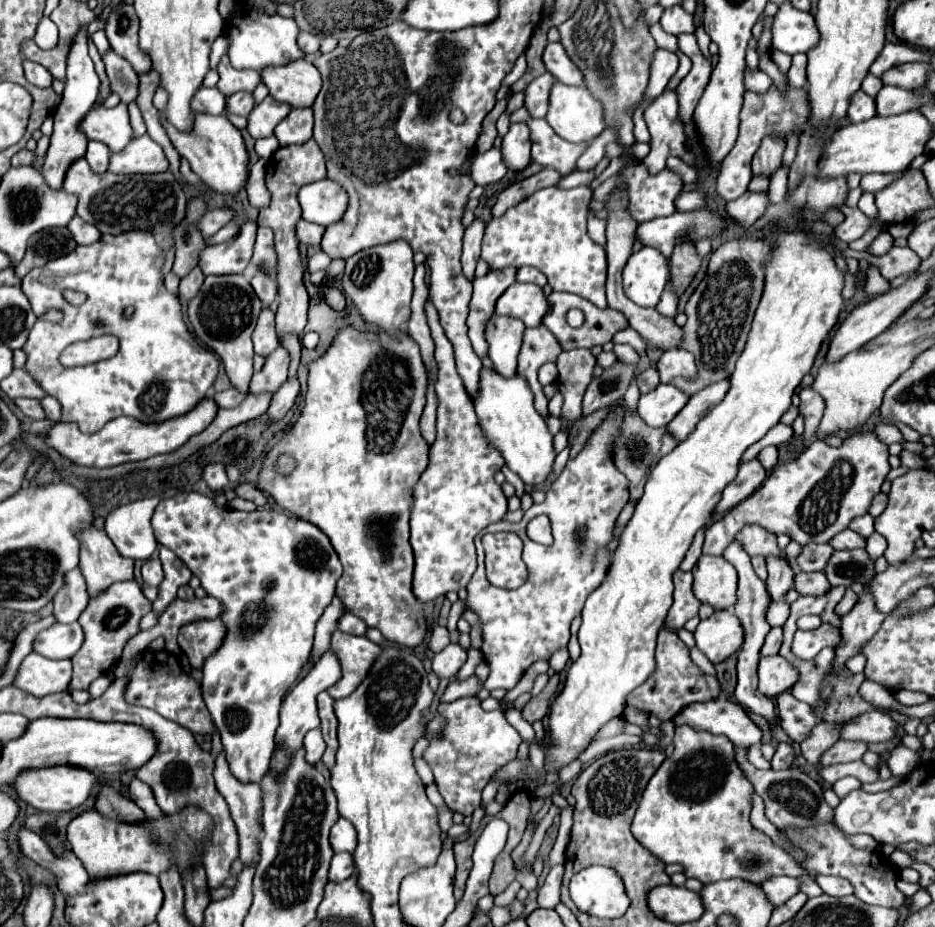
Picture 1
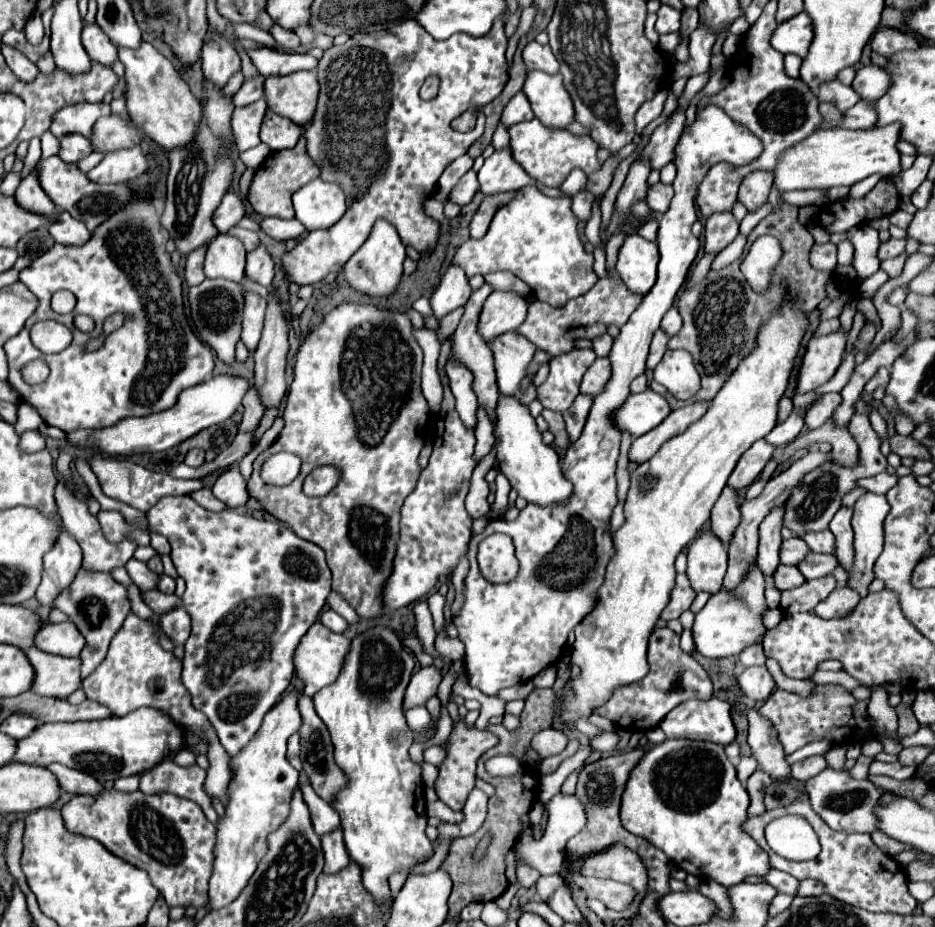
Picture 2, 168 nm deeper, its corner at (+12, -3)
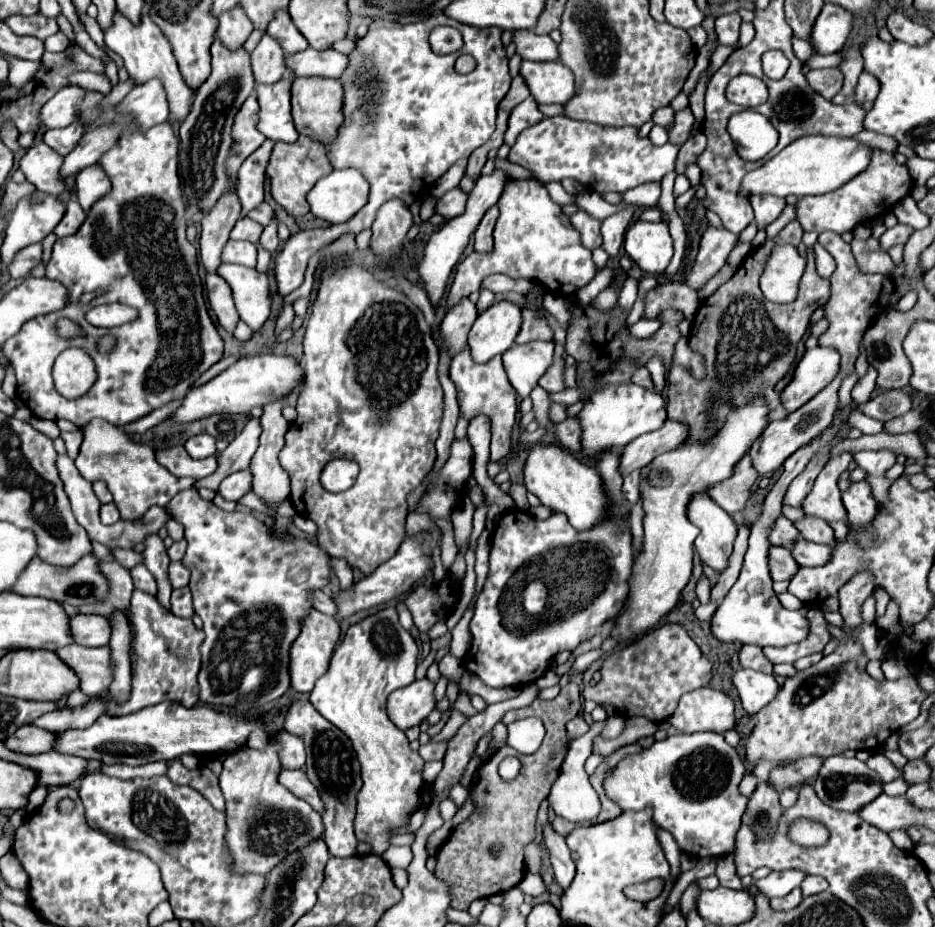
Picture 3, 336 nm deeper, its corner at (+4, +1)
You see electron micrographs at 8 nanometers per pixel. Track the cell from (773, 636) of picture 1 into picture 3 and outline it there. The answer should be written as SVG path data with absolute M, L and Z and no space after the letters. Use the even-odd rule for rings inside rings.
M742 646L740 664L742 664L742 668L750 668L750 670L772 674L772 662L768 662L768 658L764 656L760 646Z

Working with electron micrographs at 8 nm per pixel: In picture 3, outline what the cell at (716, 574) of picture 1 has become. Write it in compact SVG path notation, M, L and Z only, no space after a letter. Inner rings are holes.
M696 494L688 506L688 518L700 528L696 538L696 550L700 560L716 574L726 570L732 554L732 542L736 538L736 524L720 506L712 502L708 494Z

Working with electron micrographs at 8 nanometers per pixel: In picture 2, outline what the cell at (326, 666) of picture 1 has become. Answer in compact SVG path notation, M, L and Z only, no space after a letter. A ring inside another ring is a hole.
M296 692L286 694L262 720L260 730L256 732L256 736L248 742L248 746L230 758L230 784L228 784L228 804L224 810L224 816L218 820L216 824L216 846L214 846L214 870L210 876L210 908L218 910L228 906L240 892L242 888L248 884L250 876L254 874L258 862L264 858L264 854L268 852L268 834L272 834L274 830L280 828L280 824L284 824L284 820L290 814L290 800L292 794L298 786L298 772L288 764L286 760L286 740L298 732L300 728L300 712L296 706Z

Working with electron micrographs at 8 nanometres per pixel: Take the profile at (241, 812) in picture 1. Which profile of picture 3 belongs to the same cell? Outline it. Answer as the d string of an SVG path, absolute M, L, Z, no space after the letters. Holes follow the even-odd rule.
M134 590L130 602L130 630L132 630L132 690L126 702L118 702L110 692L100 694L98 698L106 706L106 714L120 716L134 710L158 704L162 700L180 702L190 708L198 704L198 670L200 670L200 652L198 646L204 640L204 632L198 630L192 620L184 620L164 610L156 598L142 590Z

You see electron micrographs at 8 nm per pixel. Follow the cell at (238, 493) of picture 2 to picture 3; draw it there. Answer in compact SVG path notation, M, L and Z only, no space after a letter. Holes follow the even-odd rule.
M250 470L234 472L228 478L224 478L218 488L220 488L220 494L224 496L224 500L238 502L244 494L248 494L252 490L252 474L250 474Z

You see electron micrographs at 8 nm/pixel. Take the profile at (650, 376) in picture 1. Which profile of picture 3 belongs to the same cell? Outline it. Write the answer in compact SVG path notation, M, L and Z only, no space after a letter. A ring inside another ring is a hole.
M640 368L634 376L632 376L632 382L642 386L642 388L648 388L648 390L654 390L654 382L652 382L652 376L646 368Z

